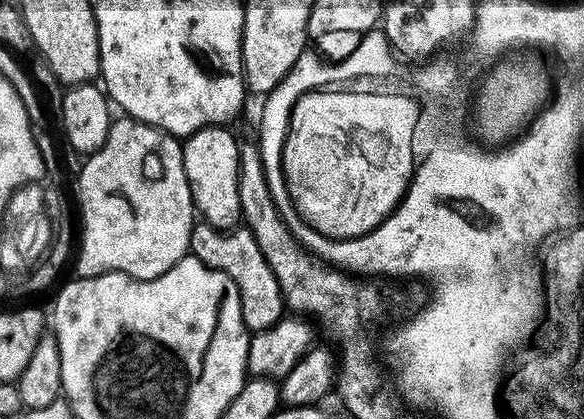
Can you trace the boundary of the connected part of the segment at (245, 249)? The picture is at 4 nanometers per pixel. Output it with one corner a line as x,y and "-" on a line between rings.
196,222
192,225
188,246
191,255
197,256
206,267
226,274
234,286
238,286
242,322
249,333
266,330
285,315
286,305
284,295
278,290
278,278
274,278
270,266
266,266
266,258
262,258
262,250
258,250
258,242
254,242
254,234
249,228
233,226
225,230
207,222

